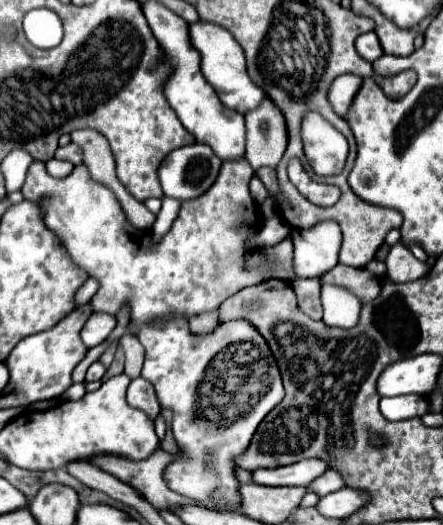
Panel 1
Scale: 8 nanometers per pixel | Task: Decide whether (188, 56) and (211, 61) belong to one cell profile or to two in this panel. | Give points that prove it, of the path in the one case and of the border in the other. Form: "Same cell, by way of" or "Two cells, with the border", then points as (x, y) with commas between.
Two cells, with the border (189, 25), (190, 40), (192, 41), (192, 46), (200, 53), (200, 66), (204, 78), (212, 85), (224, 106), (245, 115)

